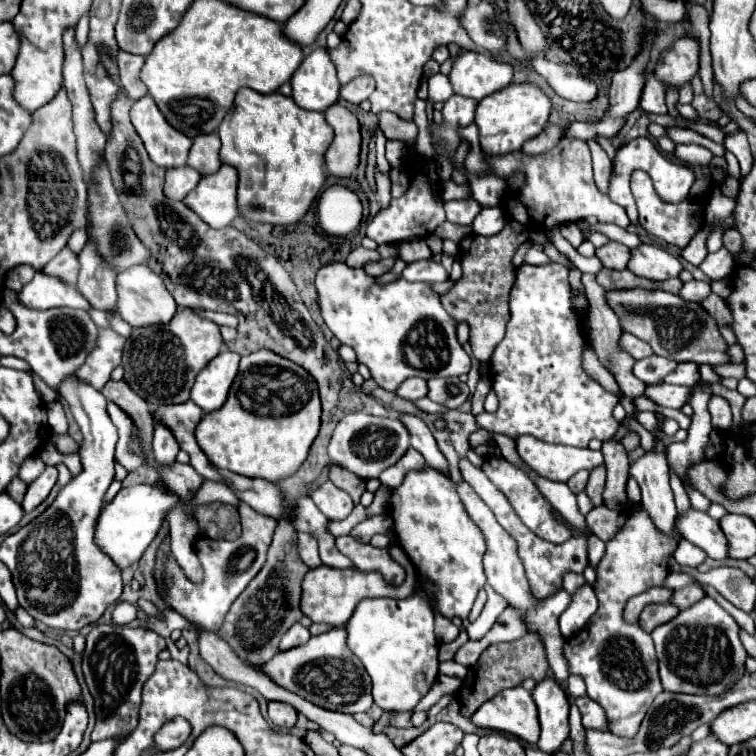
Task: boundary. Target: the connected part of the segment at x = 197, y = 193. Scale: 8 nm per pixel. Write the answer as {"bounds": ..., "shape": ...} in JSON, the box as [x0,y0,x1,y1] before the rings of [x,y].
{"bounds":[184,164,240,228],"shape":[[[228,164],[220,166],[220,172],[202,176],[200,184],[184,198],[208,226],[226,228],[240,214],[236,208],[236,170]]]}

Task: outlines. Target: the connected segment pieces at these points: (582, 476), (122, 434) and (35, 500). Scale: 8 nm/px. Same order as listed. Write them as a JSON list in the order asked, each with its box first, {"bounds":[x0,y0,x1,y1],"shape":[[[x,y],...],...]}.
[{"bounds":[566,472,588,494],"shape":[[[576,472],[576,476],[572,476],[566,484],[574,494],[578,494],[586,488],[586,482],[588,482],[588,472]]]},{"bounds":[108,402,144,472],"shape":[[[108,402],[108,416],[118,428],[118,444],[116,444],[116,462],[126,468],[126,472],[134,472],[144,464],[142,456],[136,450],[136,426],[134,422],[120,410],[114,402]]]},{"bounds":[22,466,58,512],"shape":[[[46,466],[46,470],[34,482],[28,484],[28,490],[22,500],[24,512],[32,512],[38,504],[44,502],[44,498],[48,496],[52,486],[56,484],[56,476],[58,476],[58,470],[54,466]]]}]

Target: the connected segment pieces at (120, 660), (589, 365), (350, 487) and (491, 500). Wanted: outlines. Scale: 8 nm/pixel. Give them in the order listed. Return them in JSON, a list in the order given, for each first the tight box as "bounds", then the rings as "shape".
[{"bounds":[82,624,166,742],"shape":[[[96,624],[86,636],[86,648],[82,654],[82,672],[86,686],[94,698],[96,726],[92,730],[92,742],[96,740],[118,740],[122,742],[128,734],[136,730],[138,710],[142,704],[142,686],[156,670],[158,654],[166,650],[166,640],[148,630],[116,624]]]},{"bounds":[584,350,622,397],"shape":[[[588,350],[588,352],[584,352],[584,370],[592,376],[592,378],[596,378],[606,390],[610,390],[610,392],[614,392],[614,394],[618,394],[618,397],[622,397],[622,392],[618,390],[618,384],[616,384],[616,380],[614,380],[614,376],[598,362],[598,358],[596,358],[596,354],[592,352],[592,350]]]},{"bounds":[330,464,366,504],"shape":[[[332,464],[332,466],[330,466],[330,482],[336,484],[338,488],[342,488],[344,492],[348,492],[348,494],[352,496],[354,504],[360,504],[360,496],[362,496],[362,492],[366,490],[366,488],[364,488],[366,482],[364,482],[362,478],[358,478],[356,474],[346,472],[346,470],[342,470],[342,468],[336,468],[336,466]]]},{"bounds":[460,458,588,600],"shape":[[[462,458],[460,460],[460,474],[462,478],[474,488],[474,492],[488,504],[488,508],[494,512],[496,520],[502,524],[502,528],[518,542],[518,554],[524,562],[524,568],[526,568],[526,578],[530,582],[530,592],[534,598],[538,600],[546,600],[548,596],[556,594],[558,590],[562,590],[562,578],[566,572],[576,572],[576,574],[582,574],[584,568],[588,566],[588,538],[586,536],[574,536],[570,540],[566,540],[564,544],[552,544],[552,542],[546,542],[542,538],[538,538],[536,534],[532,534],[522,522],[520,518],[516,516],[514,508],[508,504],[508,498],[486,478],[486,474],[472,466],[468,462],[468,458]]]}]

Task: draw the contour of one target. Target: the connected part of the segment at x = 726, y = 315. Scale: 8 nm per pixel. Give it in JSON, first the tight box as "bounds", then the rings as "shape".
{"bounds":[700,294,734,340],"shape":[[[710,294],[710,296],[704,298],[700,304],[702,304],[702,308],[716,320],[722,338],[724,338],[724,340],[730,340],[730,338],[732,338],[732,340],[734,340],[734,334],[732,334],[732,330],[730,330],[732,316],[730,316],[730,310],[726,308],[726,302],[722,302],[720,296]]]}

